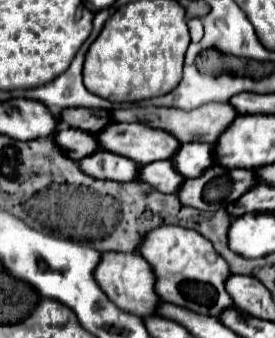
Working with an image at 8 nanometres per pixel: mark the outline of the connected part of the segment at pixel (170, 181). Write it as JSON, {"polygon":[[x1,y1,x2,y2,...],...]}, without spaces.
{"polygon":[[161,160,161,162,151,162,141,166,139,170,139,180,149,182,155,186,155,190,163,194,175,194,179,192,179,186,185,182,185,178,171,166,171,160]]}

